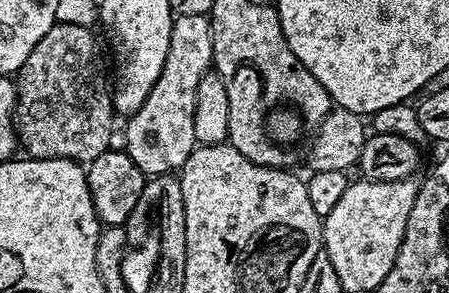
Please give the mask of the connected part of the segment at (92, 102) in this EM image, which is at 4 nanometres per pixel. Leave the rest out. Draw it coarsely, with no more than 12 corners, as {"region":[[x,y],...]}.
{"region":[[57,23],[16,84],[30,159],[109,150],[112,83],[92,27]]}

